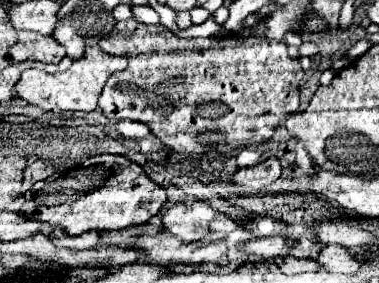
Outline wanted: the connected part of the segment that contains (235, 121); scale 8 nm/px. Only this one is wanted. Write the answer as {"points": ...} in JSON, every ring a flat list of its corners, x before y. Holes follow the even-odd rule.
{"points":[[128,18,128,20,122,20,122,22,116,22,114,30,108,34,108,36,102,36,102,40,98,42,98,46,104,50,104,52,110,52,110,54,118,54,118,56,126,56,128,58,128,68,118,72,118,74,112,74,108,80,106,80,106,86,98,98,98,106,100,110,104,112,104,116,108,120,138,120,138,122,144,122,150,126,150,130,162,140,164,146,176,150,176,152,184,152,184,154,192,154,192,152,208,152,208,146,212,148,222,148,224,152,226,150,234,150,234,148,244,148,246,142,250,142,250,138,254,138,254,144,256,144,256,138,258,138,258,144,260,142,266,142,272,138,272,132,274,128,282,122,282,118,286,118,288,114,296,112,298,110,298,104,300,104,300,98,298,98,298,84,304,76,304,70,300,66,298,60,290,58,288,52,286,52,286,46,282,44,270,44,268,40,260,40,260,38,254,38,254,36,248,36,248,38,240,38,240,36,234,36,234,34,224,34,224,36,210,36,210,38,180,38,176,36,172,30,168,30,166,26,162,24,156,24,156,26,148,26,148,24,140,24,136,22,134,18],[158,102,158,106,154,108,152,104],[208,136,222,136,218,142,204,142,204,138]]}

